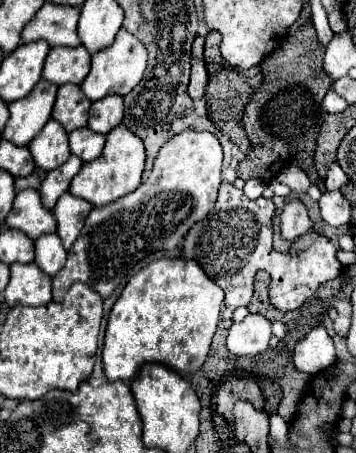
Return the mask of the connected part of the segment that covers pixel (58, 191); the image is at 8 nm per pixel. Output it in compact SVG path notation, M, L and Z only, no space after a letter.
M70 155L68 163L64 163L64 167L60 167L60 171L52 171L46 175L46 179L42 181L42 187L40 187L42 205L46 209L52 209L56 205L58 197L68 191L68 185L72 181L72 177L80 171L80 167L82 167L82 161L76 155Z

